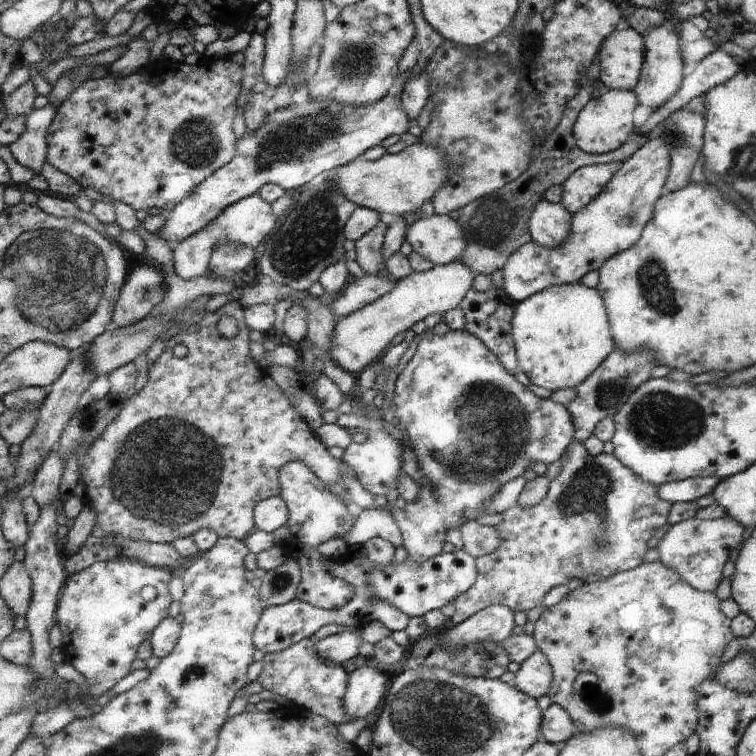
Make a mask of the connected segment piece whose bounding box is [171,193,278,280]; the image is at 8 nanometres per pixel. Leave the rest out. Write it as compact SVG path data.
M259 193L242 198L231 206L227 206L209 226L205 226L203 230L199 230L189 238L172 246L173 266L178 275L181 278L191 280L208 274L211 259L225 244L239 244L239 246L247 246L247 248L257 248L278 228L278 218L273 214L271 206L272 204L267 202Z

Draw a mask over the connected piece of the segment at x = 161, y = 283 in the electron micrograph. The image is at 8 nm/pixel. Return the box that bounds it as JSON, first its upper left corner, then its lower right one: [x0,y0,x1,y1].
[112,264,167,327]

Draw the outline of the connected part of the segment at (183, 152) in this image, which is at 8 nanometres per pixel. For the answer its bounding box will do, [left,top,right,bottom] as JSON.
[47,58,246,210]

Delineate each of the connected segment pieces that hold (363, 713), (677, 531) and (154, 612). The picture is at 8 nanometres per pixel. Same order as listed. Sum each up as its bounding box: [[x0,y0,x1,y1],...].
[[345,666,392,723],[657,515,742,593],[57,557,173,701]]

